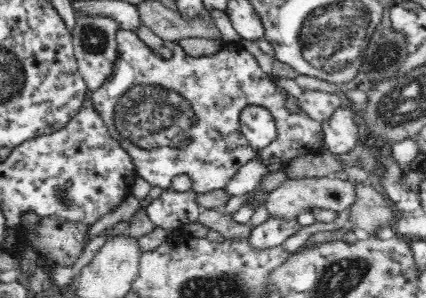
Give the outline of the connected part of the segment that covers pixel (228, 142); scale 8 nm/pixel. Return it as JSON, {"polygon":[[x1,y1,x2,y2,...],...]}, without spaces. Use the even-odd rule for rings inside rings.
{"polygon":[[120,29,115,39,118,45,118,60,111,76,99,89,91,91,93,107,102,117,111,137,130,155,137,176,142,177,151,186,166,189,171,186,174,176,187,174,192,179,192,189,196,193,206,193,225,188,238,172,238,168,257,155,267,164,271,173,284,171,284,168,299,156,326,150,322,123,310,118,302,108,296,113,288,112,284,107,286,95,282,89,262,71,256,58,237,43,224,45,220,52,211,56,193,58,184,52,177,41,171,41,168,44,173,50,173,56,165,60,154,54,134,31],[248,105,262,106,274,117,276,138,264,148,252,148,249,140,241,133,239,116]]}

